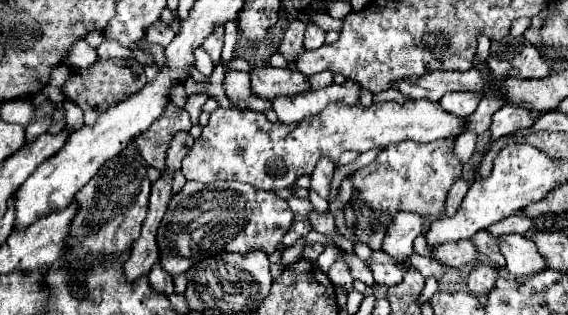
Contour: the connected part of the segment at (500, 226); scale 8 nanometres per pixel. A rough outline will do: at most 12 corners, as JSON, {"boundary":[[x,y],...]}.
{"boundary":[[514,213],[490,225],[492,235],[524,235],[536,219]]}

